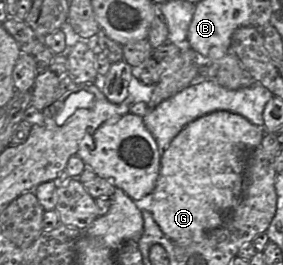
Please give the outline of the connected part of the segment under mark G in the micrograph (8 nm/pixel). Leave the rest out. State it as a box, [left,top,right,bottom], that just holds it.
[147,111,264,247]

